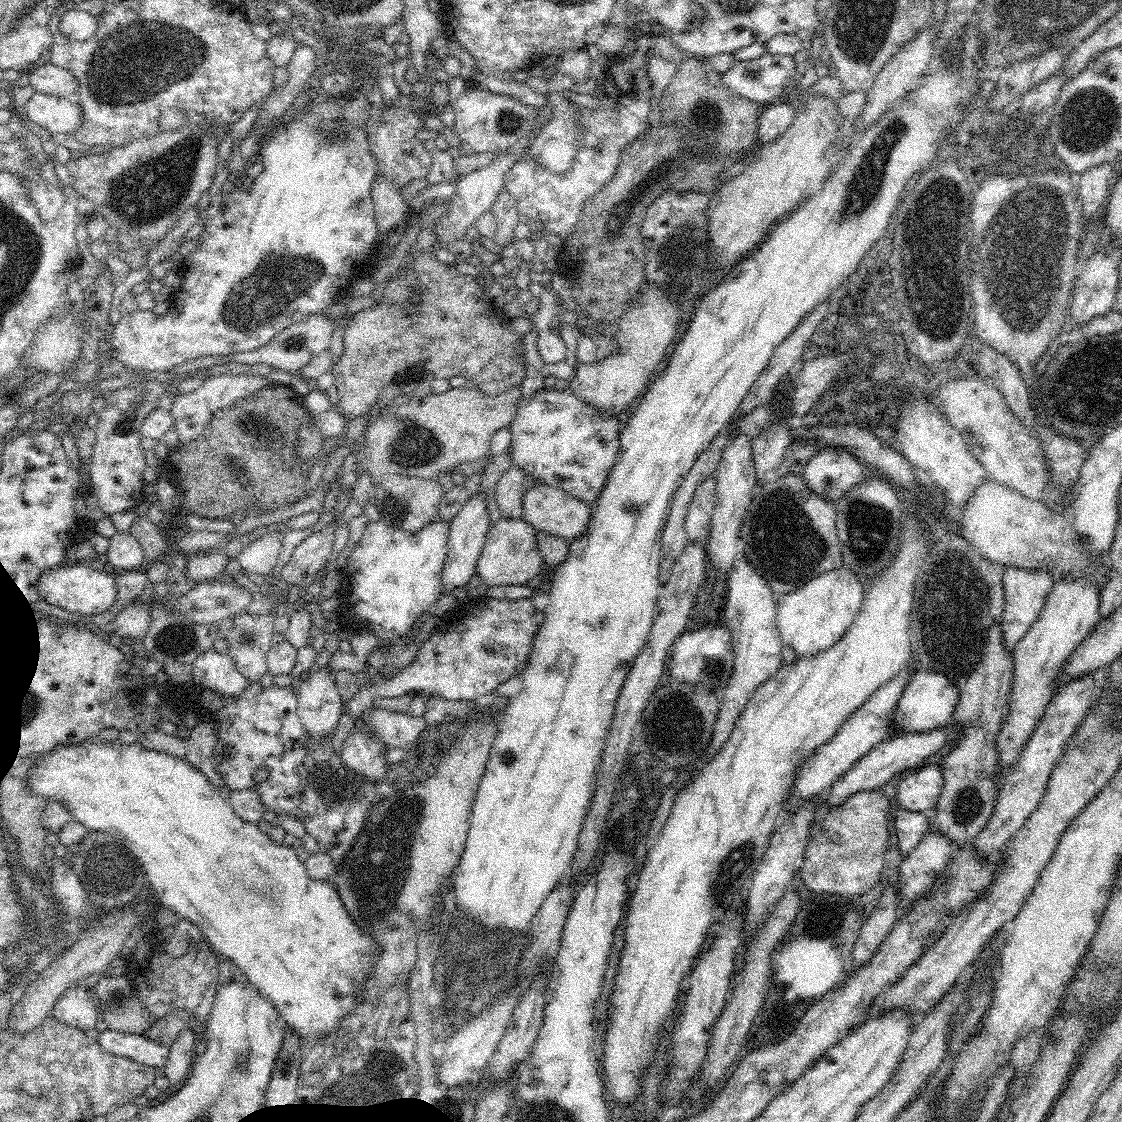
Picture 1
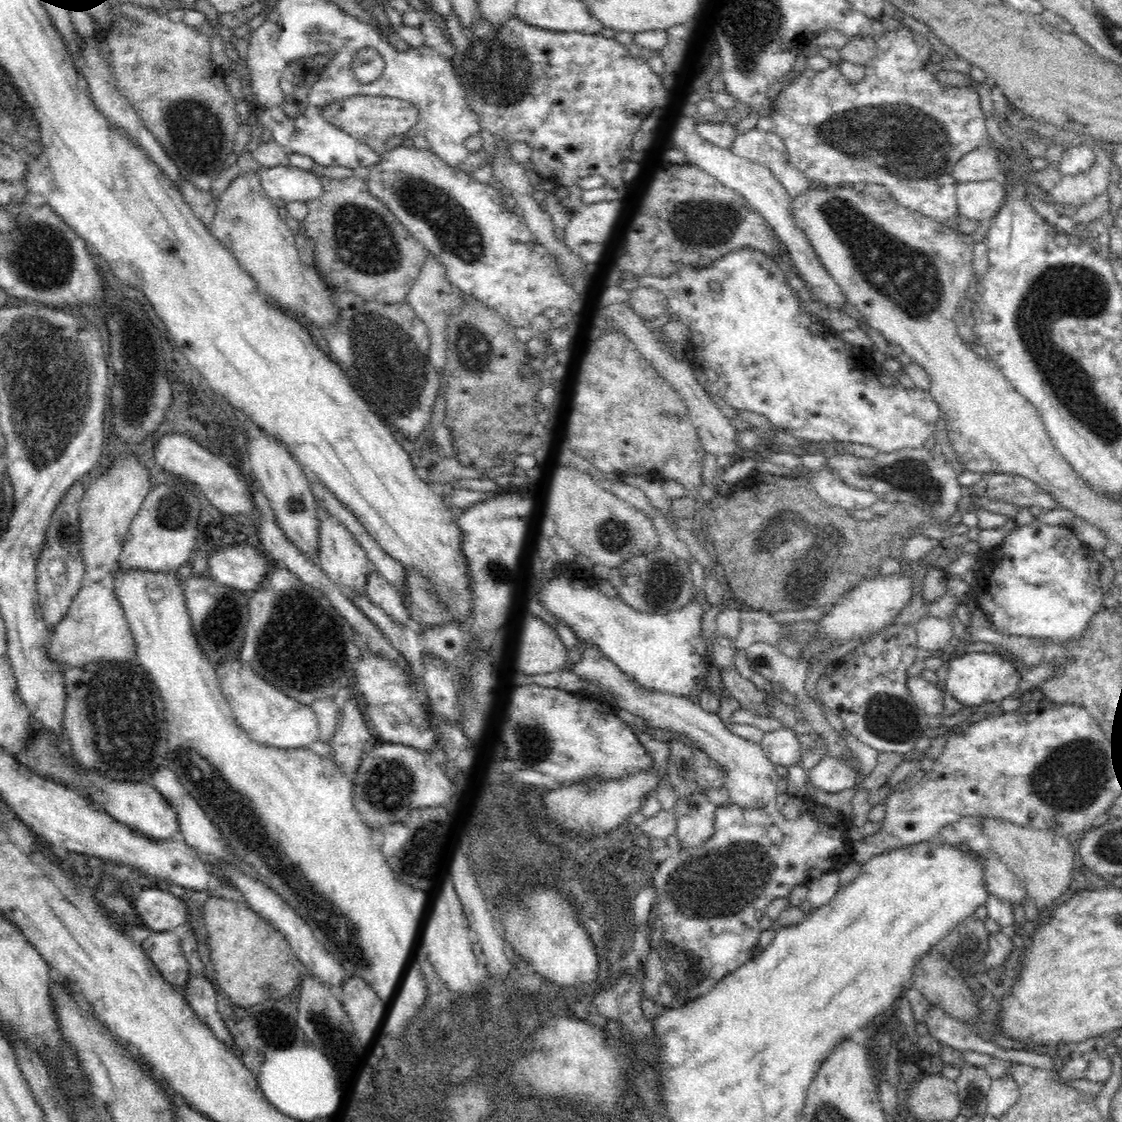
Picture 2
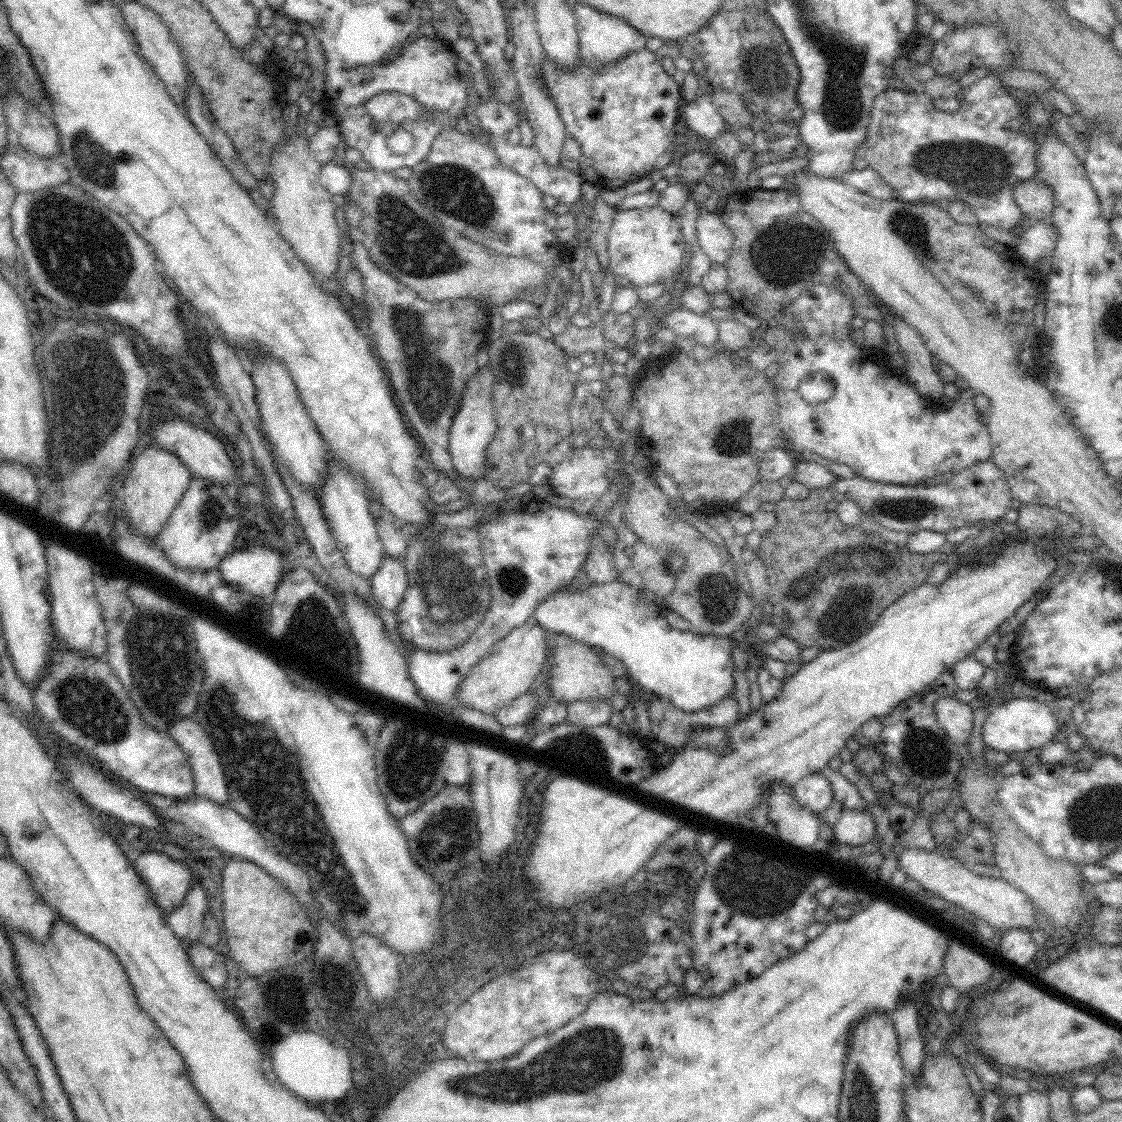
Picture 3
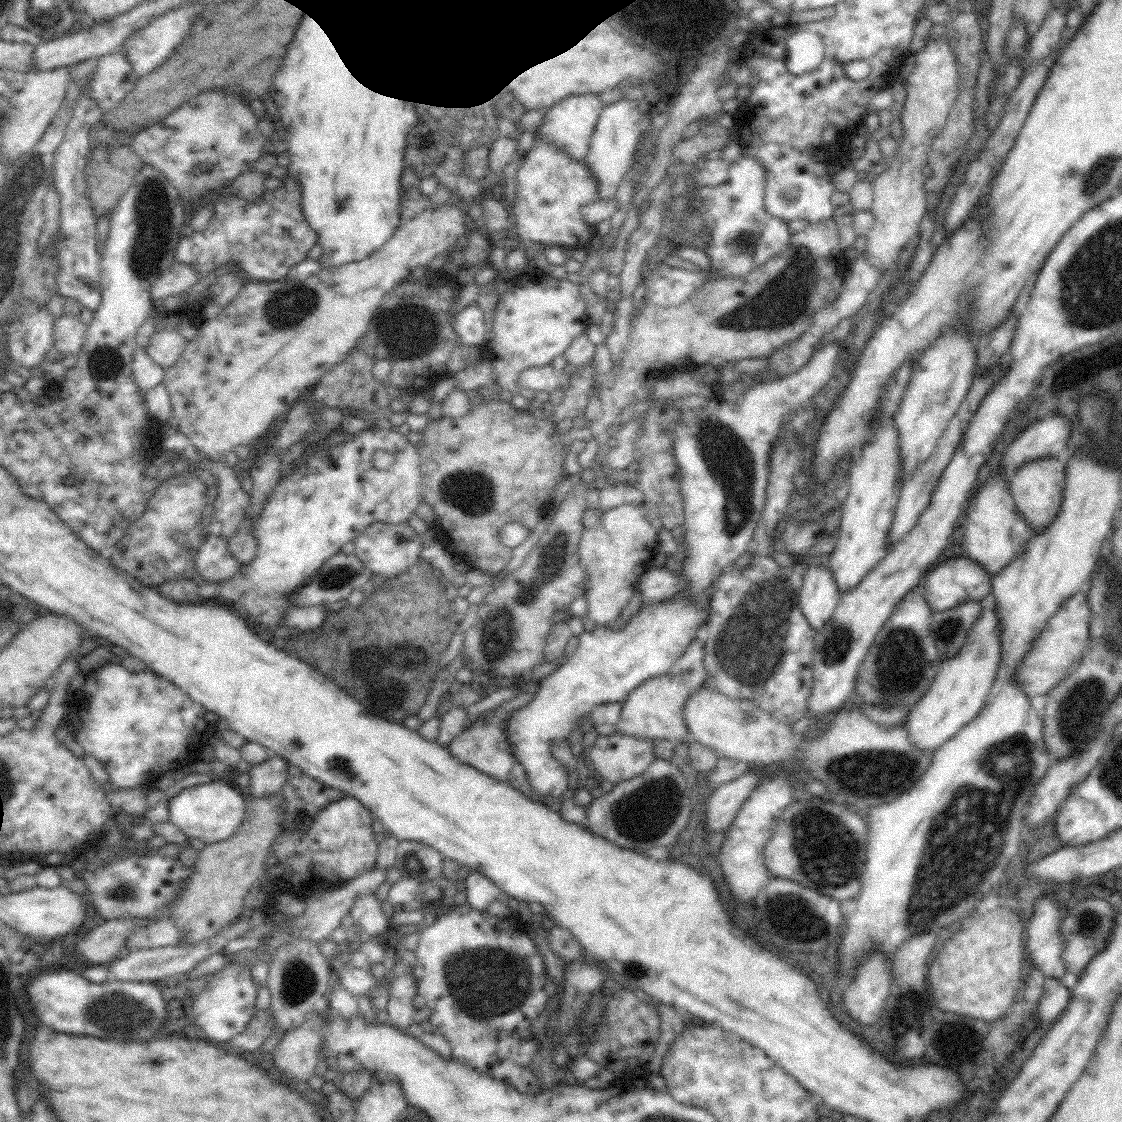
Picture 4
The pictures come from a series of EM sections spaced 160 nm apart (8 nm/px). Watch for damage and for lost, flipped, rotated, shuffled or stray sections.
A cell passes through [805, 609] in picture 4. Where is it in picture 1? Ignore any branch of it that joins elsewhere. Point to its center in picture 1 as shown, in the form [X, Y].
[697, 520]

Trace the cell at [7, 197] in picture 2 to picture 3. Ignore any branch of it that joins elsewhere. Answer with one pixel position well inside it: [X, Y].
[28, 174]

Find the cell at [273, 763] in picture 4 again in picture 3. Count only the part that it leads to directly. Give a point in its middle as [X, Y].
[956, 719]

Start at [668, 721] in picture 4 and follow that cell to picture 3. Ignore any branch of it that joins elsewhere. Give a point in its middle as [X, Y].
[576, 675]

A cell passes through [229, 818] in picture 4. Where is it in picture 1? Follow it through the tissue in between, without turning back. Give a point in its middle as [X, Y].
[88, 591]

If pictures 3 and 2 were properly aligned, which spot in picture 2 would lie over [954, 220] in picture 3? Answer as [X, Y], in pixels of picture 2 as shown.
[880, 193]

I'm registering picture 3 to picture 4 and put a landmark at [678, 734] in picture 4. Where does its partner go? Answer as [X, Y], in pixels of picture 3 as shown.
[532, 691]

